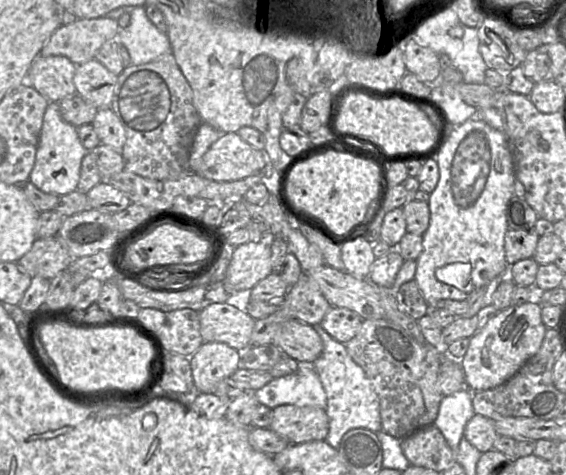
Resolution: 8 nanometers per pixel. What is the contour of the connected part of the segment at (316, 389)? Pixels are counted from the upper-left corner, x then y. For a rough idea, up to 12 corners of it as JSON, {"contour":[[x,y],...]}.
{"contour":[[311,365],[274,378],[254,394],[271,409],[326,411],[326,393]]}

